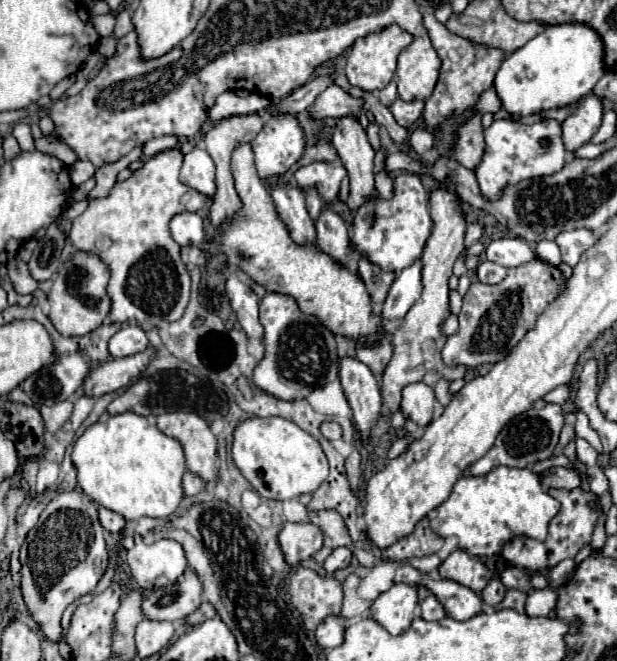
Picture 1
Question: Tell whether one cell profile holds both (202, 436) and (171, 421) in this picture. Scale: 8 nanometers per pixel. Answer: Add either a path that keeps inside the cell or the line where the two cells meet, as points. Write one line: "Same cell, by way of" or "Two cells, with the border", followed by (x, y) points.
Same cell, by way of (193, 438)

